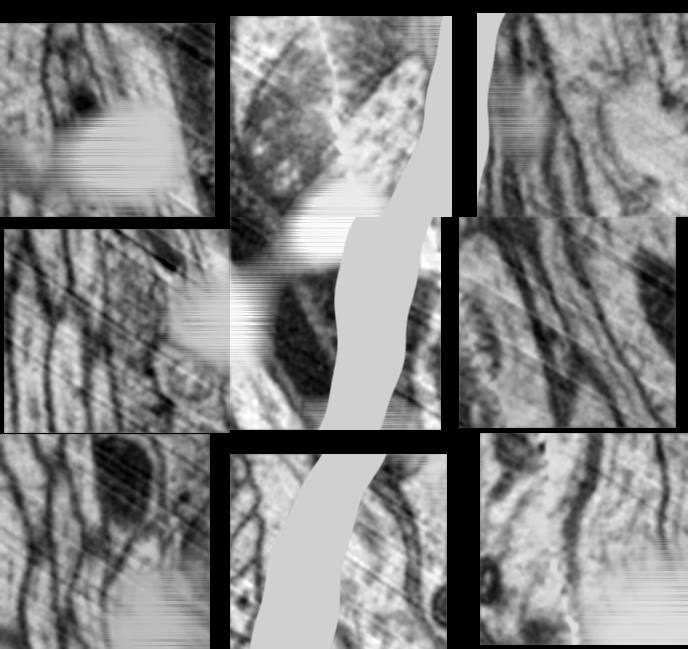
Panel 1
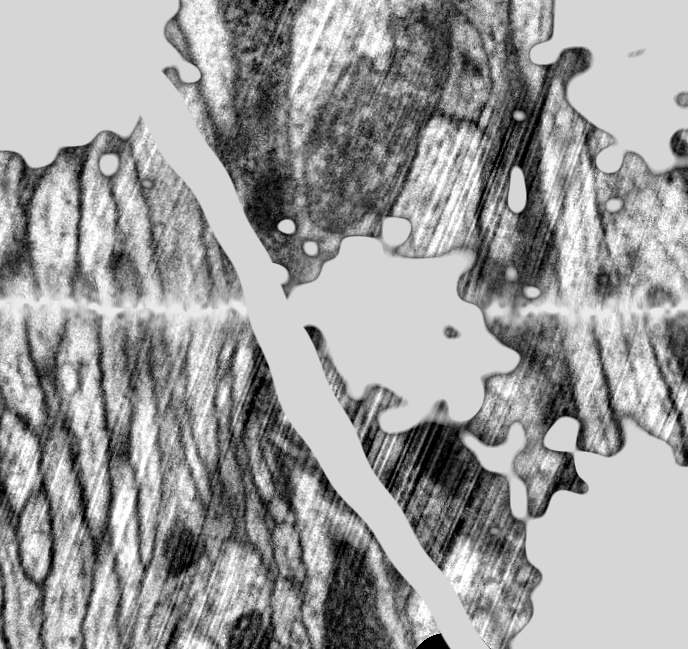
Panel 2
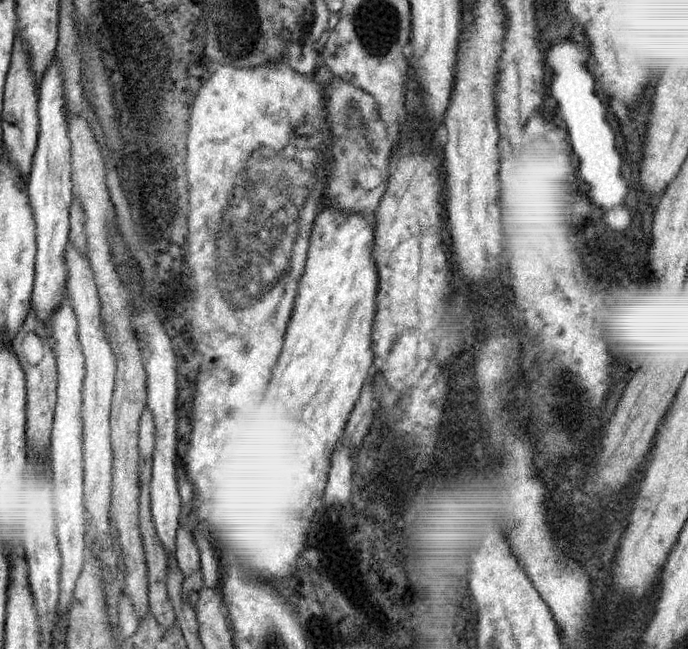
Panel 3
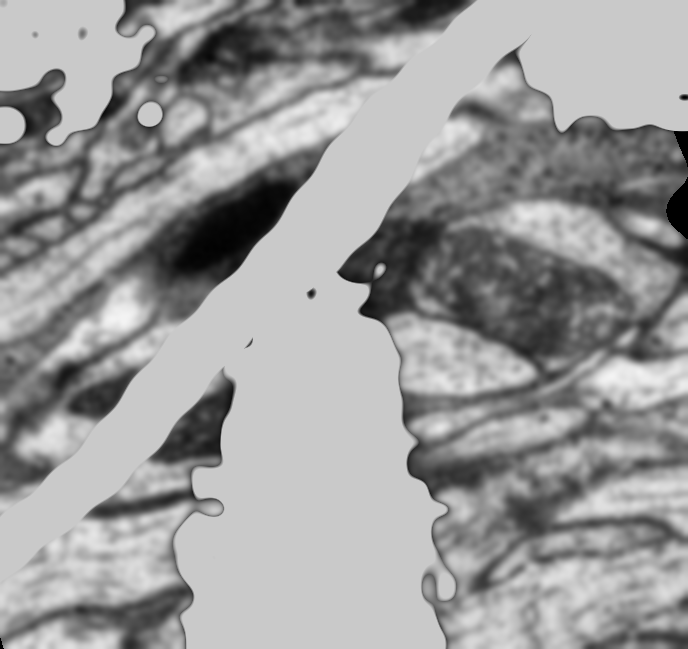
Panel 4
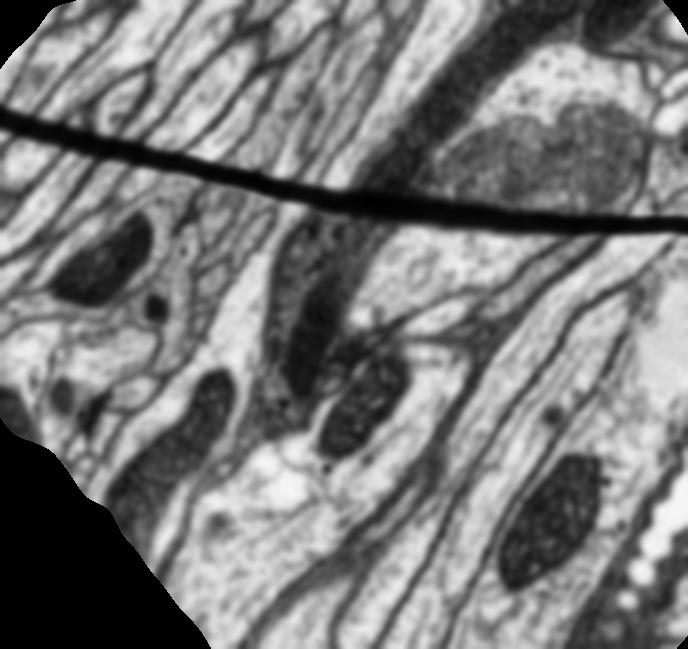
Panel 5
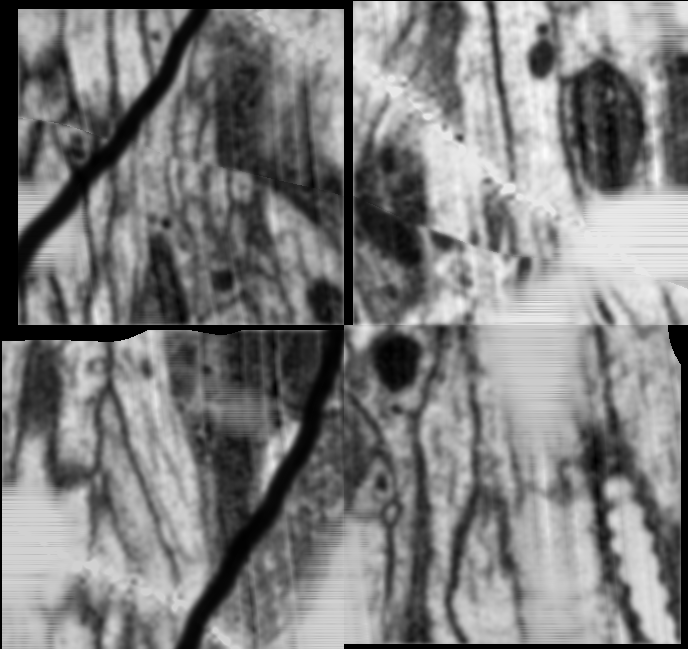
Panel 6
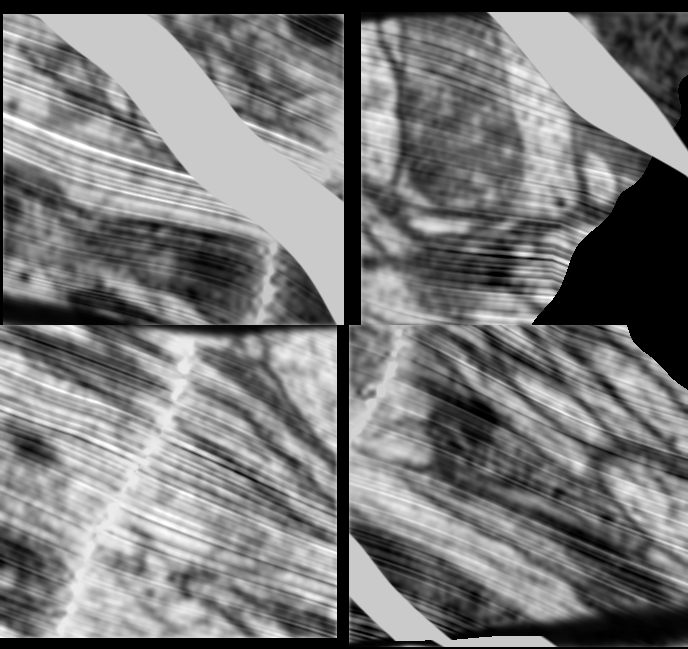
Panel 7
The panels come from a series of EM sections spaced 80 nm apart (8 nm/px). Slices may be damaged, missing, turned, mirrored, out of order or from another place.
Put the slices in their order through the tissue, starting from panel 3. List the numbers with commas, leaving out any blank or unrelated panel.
3, 2, 6, 5, 1, 7, 4

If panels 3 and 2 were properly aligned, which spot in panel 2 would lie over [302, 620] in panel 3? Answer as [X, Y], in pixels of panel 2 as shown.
[380, 560]

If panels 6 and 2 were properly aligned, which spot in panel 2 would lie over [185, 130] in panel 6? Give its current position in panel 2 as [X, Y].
[223, 378]

